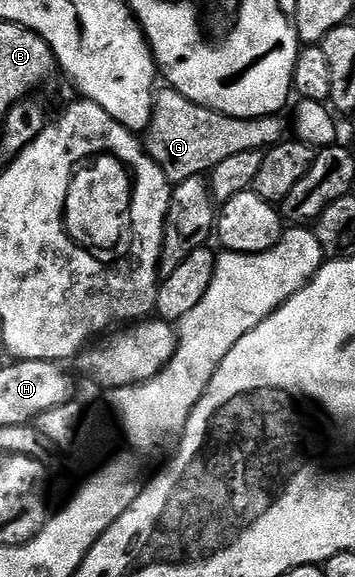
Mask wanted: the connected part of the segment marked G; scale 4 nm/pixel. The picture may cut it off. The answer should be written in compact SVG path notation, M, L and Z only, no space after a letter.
M164 86L155 93L155 108L151 111L151 124L145 132L145 146L151 160L165 173L168 183L174 185L189 177L206 176L214 167L221 165L221 161L237 153L264 152L268 147L284 142L289 127L281 120L279 115L238 119L197 105L172 87Z

